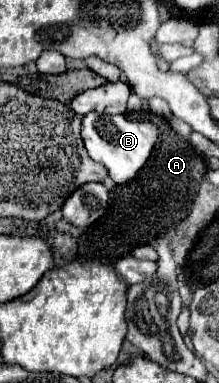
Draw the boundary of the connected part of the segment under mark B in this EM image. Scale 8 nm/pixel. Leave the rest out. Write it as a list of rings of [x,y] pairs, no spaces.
[[[88,113],[82,119],[82,139],[88,155],[110,171],[114,183],[128,183],[148,161],[158,139],[158,127],[150,121],[128,121],[124,115]]]

